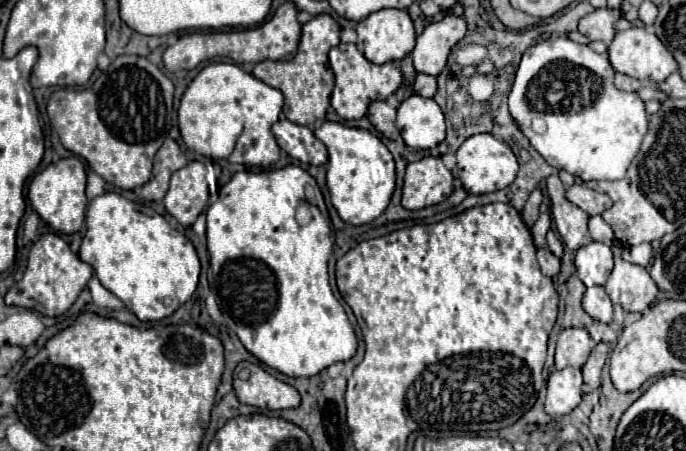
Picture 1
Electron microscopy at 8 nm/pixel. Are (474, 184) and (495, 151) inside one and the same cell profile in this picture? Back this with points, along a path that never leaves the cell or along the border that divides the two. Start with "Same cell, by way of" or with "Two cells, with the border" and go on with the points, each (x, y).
Same cell, by way of (482, 152)

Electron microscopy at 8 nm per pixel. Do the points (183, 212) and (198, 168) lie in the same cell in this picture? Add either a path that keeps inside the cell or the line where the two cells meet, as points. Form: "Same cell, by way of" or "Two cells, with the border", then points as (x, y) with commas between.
Same cell, by way of (188, 216), (199, 205)

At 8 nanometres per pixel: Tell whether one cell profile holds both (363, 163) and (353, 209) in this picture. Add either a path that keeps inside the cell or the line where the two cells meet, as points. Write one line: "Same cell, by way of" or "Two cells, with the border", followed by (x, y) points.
Same cell, by way of (359, 186)

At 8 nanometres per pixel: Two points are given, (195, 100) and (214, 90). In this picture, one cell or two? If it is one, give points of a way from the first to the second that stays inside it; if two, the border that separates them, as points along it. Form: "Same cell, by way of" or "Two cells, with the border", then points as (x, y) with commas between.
Same cell, by way of (204, 96)

